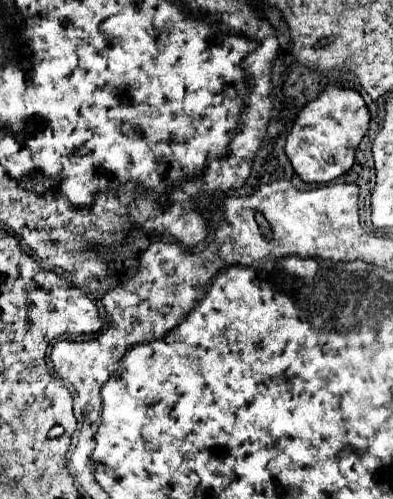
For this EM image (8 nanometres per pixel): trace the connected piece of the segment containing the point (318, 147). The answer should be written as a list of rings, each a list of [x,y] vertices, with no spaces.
[[[328,85],[318,99],[306,103],[298,113],[292,131],[286,139],[286,155],[296,171],[296,175],[304,183],[328,183],[340,175],[344,175],[354,165],[354,155],[358,143],[368,131],[370,113],[366,109],[360,93],[350,91],[346,87]]]

